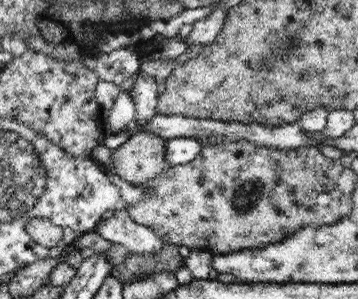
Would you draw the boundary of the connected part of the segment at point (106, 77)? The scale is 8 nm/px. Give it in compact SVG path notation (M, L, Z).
M128 47L119 48L98 57L95 73L99 80L120 85L134 73L140 72L141 62Z

